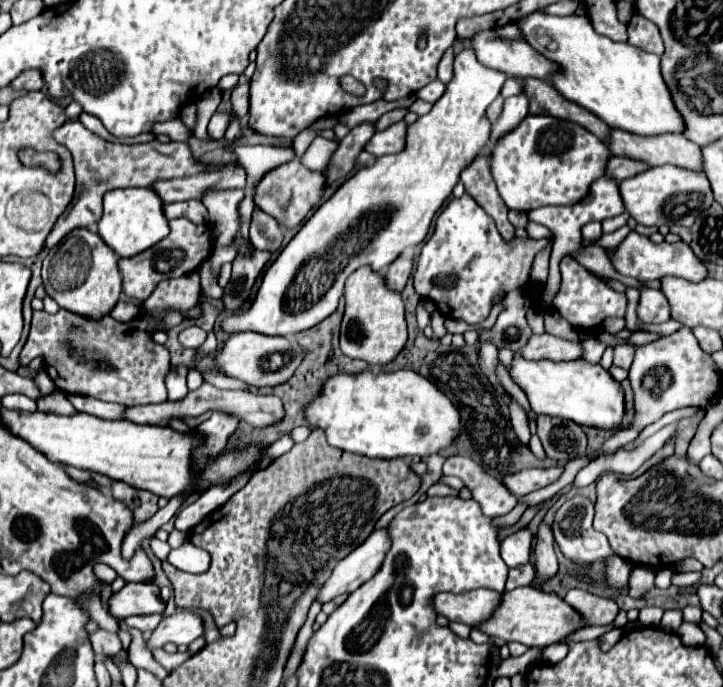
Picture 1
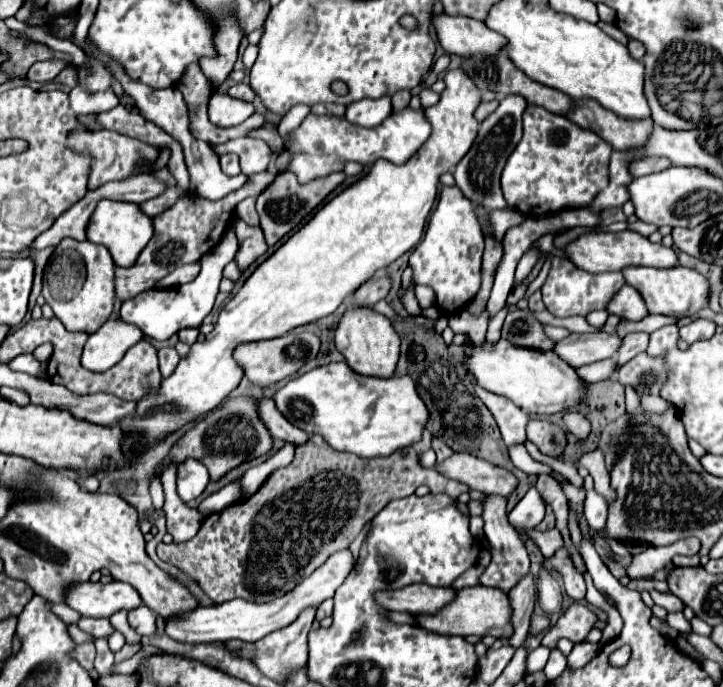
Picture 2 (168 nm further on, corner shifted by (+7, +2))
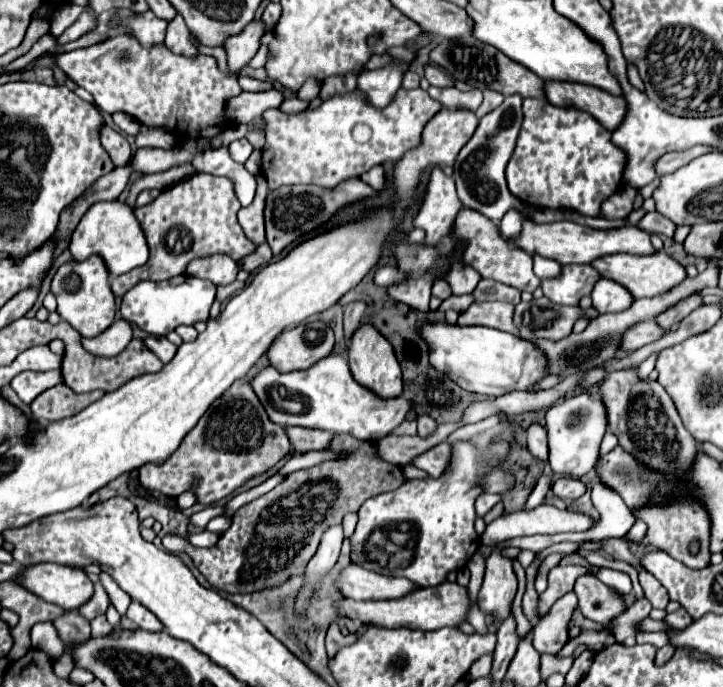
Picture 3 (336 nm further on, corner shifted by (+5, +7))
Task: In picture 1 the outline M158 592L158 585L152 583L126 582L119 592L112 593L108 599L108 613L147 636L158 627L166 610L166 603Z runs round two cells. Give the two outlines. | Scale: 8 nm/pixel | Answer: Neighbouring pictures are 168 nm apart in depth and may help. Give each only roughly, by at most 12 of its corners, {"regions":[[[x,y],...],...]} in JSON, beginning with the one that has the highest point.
{"regions":[[[126,582],[108,599],[117,620],[164,616],[158,585]],[[162,615],[127,617],[129,628],[144,632],[145,636],[158,627]]]}

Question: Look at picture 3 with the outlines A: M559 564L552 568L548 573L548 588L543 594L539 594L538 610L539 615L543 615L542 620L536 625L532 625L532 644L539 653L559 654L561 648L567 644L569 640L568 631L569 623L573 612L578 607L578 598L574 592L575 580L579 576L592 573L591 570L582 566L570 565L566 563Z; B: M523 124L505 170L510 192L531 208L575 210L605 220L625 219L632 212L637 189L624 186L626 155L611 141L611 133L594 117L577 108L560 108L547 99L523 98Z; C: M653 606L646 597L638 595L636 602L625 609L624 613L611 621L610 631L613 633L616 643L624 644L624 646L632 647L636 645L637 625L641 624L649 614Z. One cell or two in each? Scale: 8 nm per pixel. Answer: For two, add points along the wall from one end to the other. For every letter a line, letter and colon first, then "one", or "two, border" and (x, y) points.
A: two, border (572, 589), (564, 593), (543, 615)
B: two, border (623, 186), (621, 185), (601, 203), (597, 216)
C: one

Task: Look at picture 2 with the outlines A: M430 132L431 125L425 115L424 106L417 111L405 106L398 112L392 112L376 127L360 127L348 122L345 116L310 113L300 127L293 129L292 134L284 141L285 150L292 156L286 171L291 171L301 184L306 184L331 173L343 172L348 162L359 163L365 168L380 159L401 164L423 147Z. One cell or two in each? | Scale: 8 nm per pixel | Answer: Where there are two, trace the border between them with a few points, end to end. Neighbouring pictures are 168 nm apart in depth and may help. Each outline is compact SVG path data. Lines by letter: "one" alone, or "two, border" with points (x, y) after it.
A: one

